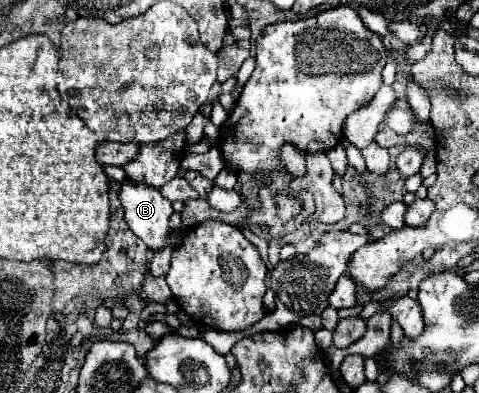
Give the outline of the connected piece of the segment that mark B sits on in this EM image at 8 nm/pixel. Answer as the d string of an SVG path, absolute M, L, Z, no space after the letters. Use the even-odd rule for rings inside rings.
M123 182L119 200L125 208L127 226L153 250L159 252L167 246L171 228L169 218L173 214L171 202L161 196L159 190L143 184Z

